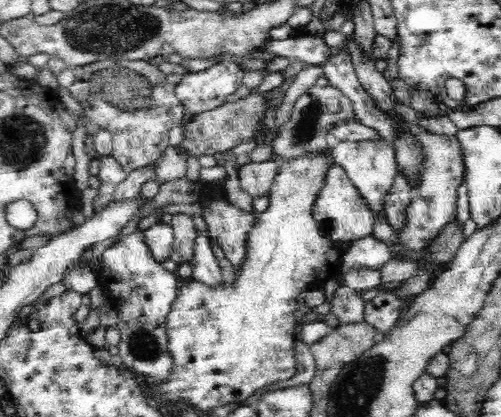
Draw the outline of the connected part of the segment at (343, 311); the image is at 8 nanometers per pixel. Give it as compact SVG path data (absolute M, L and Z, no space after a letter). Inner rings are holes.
M340 286L333 295L331 312L342 324L364 322L365 302L357 290Z

